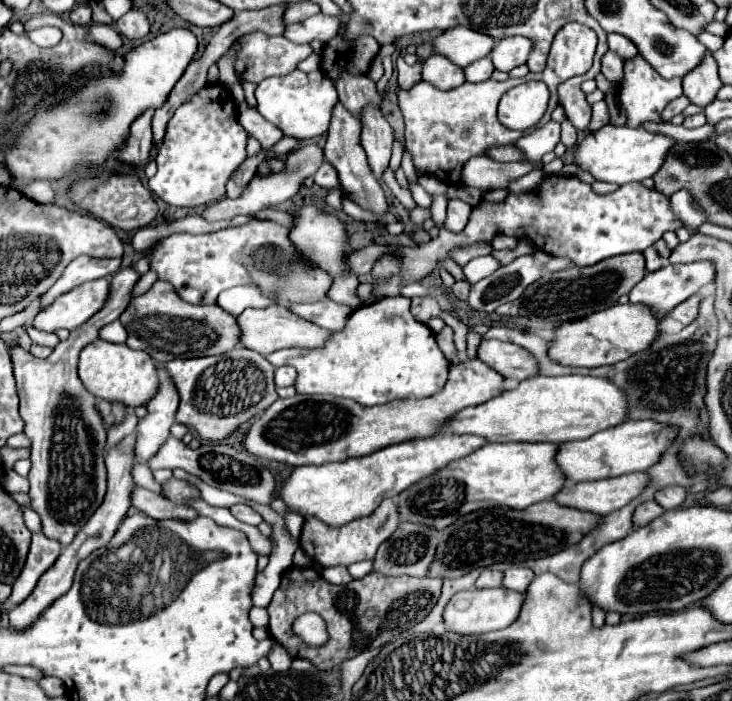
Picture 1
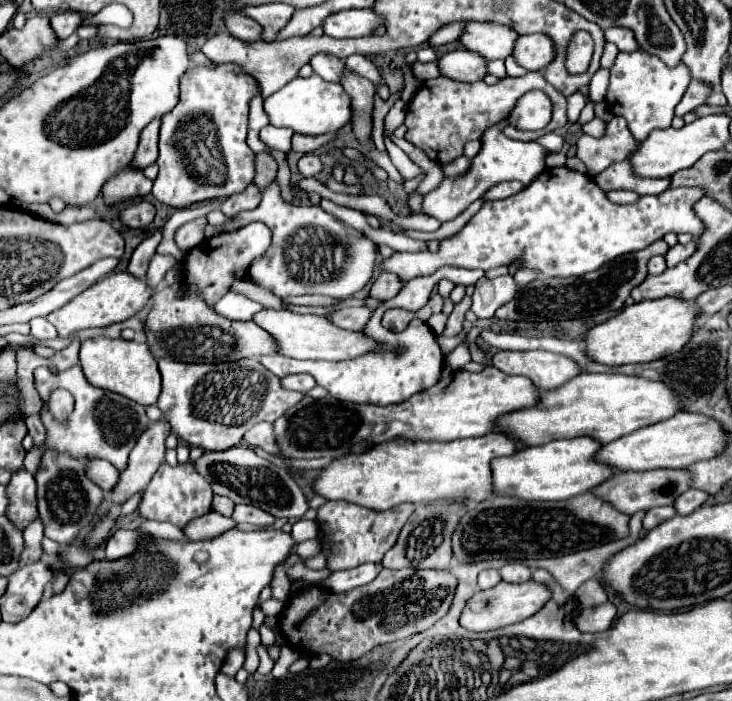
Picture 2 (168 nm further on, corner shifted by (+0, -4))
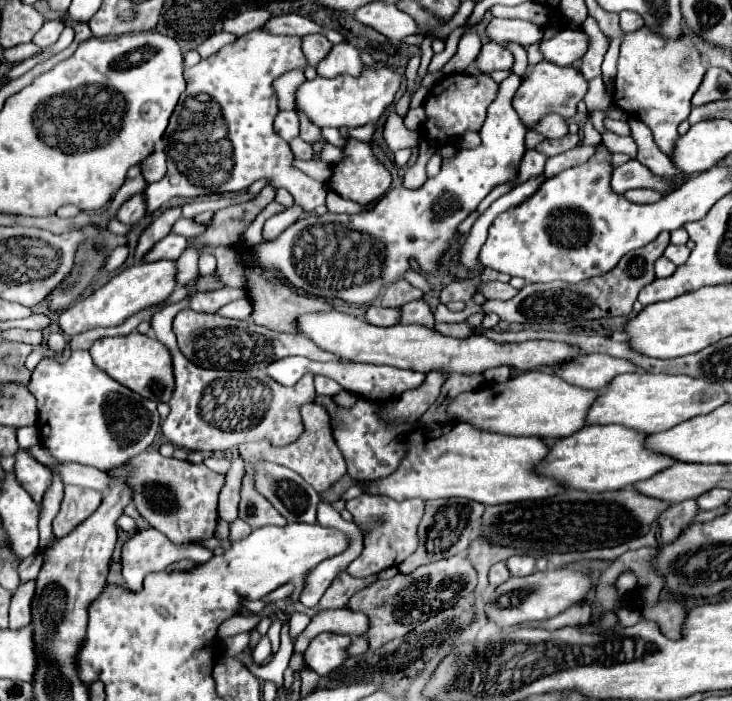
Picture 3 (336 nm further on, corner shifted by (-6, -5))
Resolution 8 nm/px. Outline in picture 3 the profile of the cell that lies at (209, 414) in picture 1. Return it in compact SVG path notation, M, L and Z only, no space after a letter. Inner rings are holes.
M198 278L190 280L186 288L190 294L174 306L166 306L152 318L154 336L166 344L172 352L174 360L174 376L176 388L170 398L170 416L162 422L164 438L180 448L186 450L204 450L204 452L218 452L234 448L242 442L258 442L270 440L276 448L292 444L304 432L304 424L300 420L300 404L312 402L316 398L314 392L314 374L302 376L300 382L294 386L280 386L276 384L266 372L230 372L230 370L206 370L180 354L176 348L176 336L172 332L172 320L178 310L186 308L190 298L196 294Z

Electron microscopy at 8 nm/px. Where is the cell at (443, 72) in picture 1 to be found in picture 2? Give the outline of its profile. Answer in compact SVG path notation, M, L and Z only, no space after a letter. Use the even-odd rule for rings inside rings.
M458 49L442 55L436 61L436 65L442 77L448 77L460 83L472 83L486 75L486 61L480 55L466 49Z

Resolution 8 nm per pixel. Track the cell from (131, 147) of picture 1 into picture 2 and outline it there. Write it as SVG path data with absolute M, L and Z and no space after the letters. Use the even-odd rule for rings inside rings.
M132 165L120 169L102 187L106 203L118 203L122 199L132 199L132 197L138 197L138 195L148 195L150 191L152 191L152 181L142 173L142 169L136 171L136 167L132 167Z

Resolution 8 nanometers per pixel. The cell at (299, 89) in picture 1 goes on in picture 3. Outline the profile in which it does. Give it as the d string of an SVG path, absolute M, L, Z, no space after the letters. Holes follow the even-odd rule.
M376 62L374 66L364 66L360 76L336 76L336 78L314 78L306 80L298 92L296 92L296 102L298 108L308 114L308 118L324 128L354 128L354 126L364 126L370 122L378 122L380 116L392 106L396 92L400 90L402 84L402 74L398 74L396 66Z

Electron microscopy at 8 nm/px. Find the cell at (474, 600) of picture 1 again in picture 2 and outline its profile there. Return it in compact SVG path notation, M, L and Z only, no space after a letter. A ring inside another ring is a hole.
M500 581L496 587L478 591L472 599L468 599L460 615L460 625L468 631L492 631L492 629L508 627L532 617L548 599L550 599L550 591L544 585L538 585L536 581L518 583L518 585Z

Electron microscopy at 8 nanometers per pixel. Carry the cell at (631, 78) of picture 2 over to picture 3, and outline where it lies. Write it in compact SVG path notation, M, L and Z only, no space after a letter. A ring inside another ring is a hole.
M648 26L624 36L618 58L618 74L614 78L614 104L622 106L630 116L636 116L652 130L654 140L668 156L674 152L678 124L690 114L690 100L698 90L706 68L702 66L694 36L682 34L676 40L666 40Z

